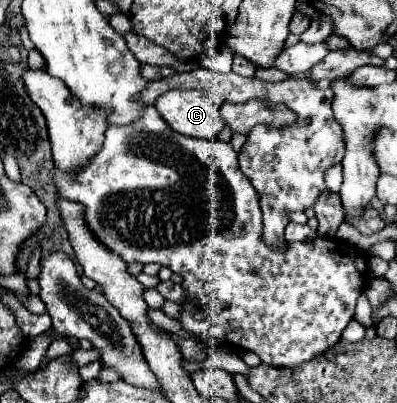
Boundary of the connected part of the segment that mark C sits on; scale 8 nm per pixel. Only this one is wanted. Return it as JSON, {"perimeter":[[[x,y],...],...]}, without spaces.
{"perimeter":[[[171,90],[155,100],[155,108],[159,110],[161,118],[171,126],[171,130],[201,140],[213,140],[223,130],[223,118],[219,114],[221,104],[223,98],[219,98],[219,94],[201,92],[201,90]]]}

